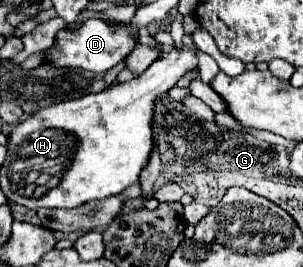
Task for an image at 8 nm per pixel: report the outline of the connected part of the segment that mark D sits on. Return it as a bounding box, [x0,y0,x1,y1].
[44,19,136,73]

